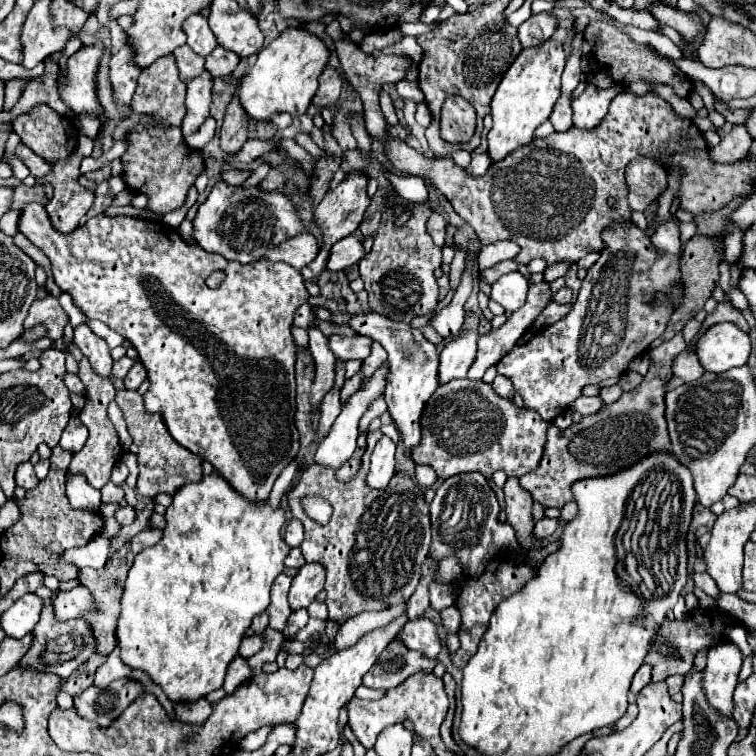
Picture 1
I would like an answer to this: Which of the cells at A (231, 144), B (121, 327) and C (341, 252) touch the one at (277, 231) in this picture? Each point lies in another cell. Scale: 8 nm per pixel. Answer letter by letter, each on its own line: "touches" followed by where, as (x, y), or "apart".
A: apart
B: touches (224, 256)
C: apart

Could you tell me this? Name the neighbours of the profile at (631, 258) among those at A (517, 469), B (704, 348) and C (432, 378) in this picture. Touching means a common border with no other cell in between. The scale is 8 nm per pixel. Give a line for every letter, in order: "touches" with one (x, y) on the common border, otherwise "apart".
A: touches (538, 413)
B: apart
C: apart

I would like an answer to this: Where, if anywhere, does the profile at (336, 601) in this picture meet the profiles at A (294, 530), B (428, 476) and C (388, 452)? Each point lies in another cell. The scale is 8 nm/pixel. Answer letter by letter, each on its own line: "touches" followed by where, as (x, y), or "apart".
A: touches (303, 527)
B: touches (419, 485)
C: touches (369, 469)

